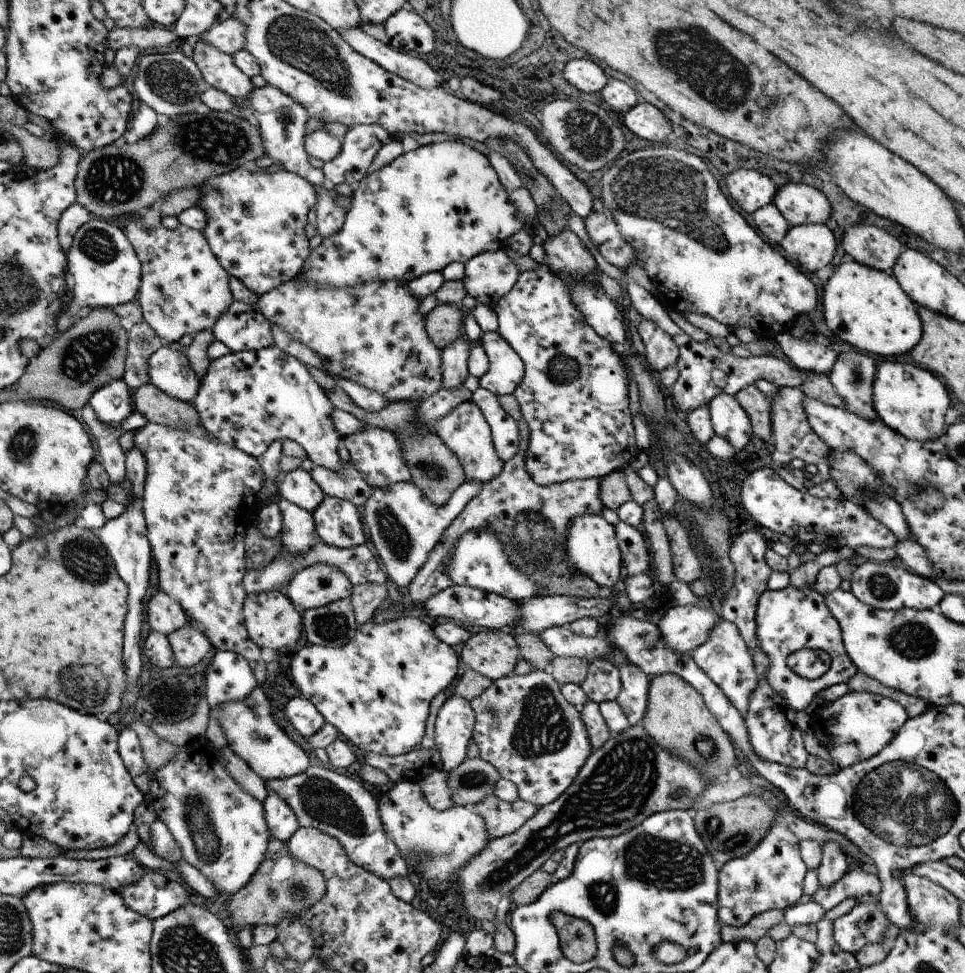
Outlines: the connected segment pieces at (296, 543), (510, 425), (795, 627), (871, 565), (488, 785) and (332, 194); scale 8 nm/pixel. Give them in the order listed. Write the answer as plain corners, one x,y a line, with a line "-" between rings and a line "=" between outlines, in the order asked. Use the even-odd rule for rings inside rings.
285,498
279,500
278,506
282,512
282,530
278,534
278,540
282,544
280,552
286,550
290,554
304,556
315,545
311,536
315,530
313,513
=
478,387
471,398
475,403
480,403
480,410
490,425
492,442
496,454
502,462
510,460
518,452
520,432
518,423
500,406
498,397
485,388
=
789,584
782,590
766,589
759,598
755,610
755,623
760,650
768,656
770,666
766,680
776,694
780,694
791,709
804,711
815,697
830,686
847,683
858,672
848,656
838,620
832,616
825,598
812,586
794,588
-
799,650
822,650
830,656
828,672
817,679
808,680
788,668
787,658
=
864,562
854,567
850,578
850,592
862,602
875,609
937,609
937,604
944,598
945,592
932,579
924,578
909,571
898,562
=
480,757
464,759
451,773
451,786
454,805
471,806
494,795
494,786
501,779
500,772
=
317,186
316,191
316,228
322,238
330,238
332,234
336,234
343,227
348,214
342,206
336,204
337,192
332,187
330,190
326,190
323,186

